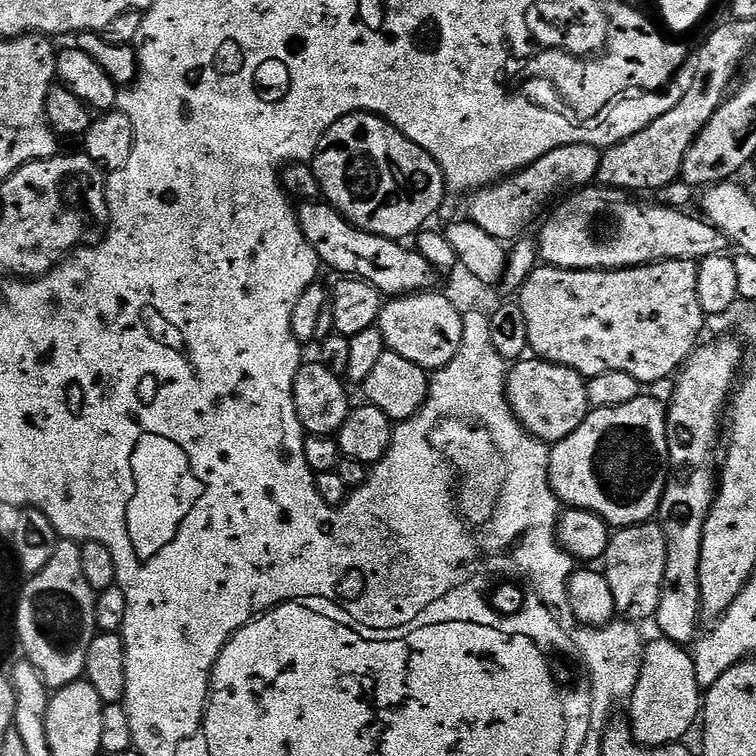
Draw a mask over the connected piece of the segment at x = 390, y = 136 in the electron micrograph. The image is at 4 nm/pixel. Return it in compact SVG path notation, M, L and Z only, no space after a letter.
M352 112L334 122L334 126L326 130L322 142L318 142L318 150L310 163L323 199L337 208L354 227L384 236L387 240L404 242L407 236L415 237L444 204L446 185L438 162L434 162L422 146L410 142L410 138L403 136L390 121L370 112Z

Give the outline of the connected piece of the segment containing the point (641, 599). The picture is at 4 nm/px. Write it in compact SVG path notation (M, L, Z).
M656 522L621 528L613 535L602 561L602 574L610 586L610 594L614 594L617 617L631 622L651 621L655 617L662 598L667 549L666 534Z

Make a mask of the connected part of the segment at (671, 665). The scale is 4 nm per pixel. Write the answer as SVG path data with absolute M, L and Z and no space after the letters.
M656 638L653 644L651 641L644 649L641 674L627 708L632 738L644 747L662 748L683 741L702 716L702 689L698 686L698 674L694 674L692 652L672 640Z

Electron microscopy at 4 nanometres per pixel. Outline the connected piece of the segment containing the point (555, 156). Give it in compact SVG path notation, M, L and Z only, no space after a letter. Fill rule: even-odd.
M589 144L562 146L538 158L529 168L507 176L498 184L490 184L480 189L471 197L472 205L469 206L467 215L473 224L482 226L486 234L502 242L515 241L525 235L524 227L543 210L544 203L552 199L555 201L563 188L579 190L589 187L596 180L601 155L601 149Z

